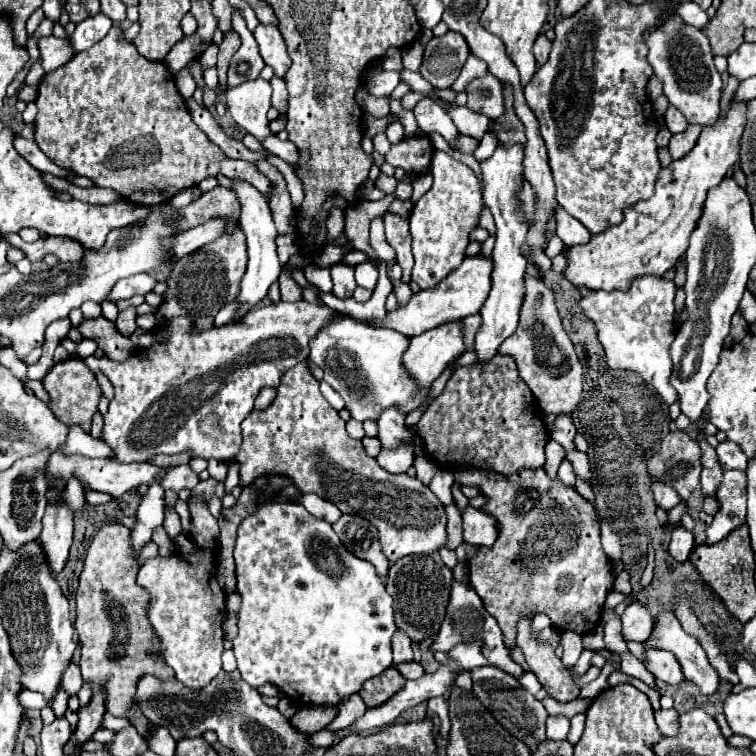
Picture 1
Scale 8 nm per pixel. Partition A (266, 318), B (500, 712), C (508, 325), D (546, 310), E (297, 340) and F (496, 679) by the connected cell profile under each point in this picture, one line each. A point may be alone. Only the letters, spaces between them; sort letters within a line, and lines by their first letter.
A E
B F
C
D

